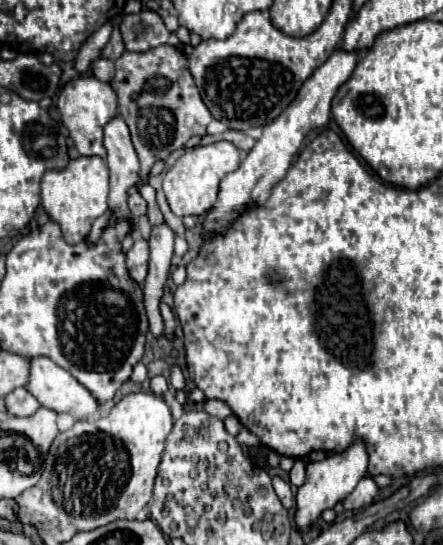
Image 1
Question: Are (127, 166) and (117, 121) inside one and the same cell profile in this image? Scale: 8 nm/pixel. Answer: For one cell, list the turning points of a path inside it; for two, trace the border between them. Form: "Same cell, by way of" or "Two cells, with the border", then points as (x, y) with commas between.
Same cell, by way of (117, 141)

